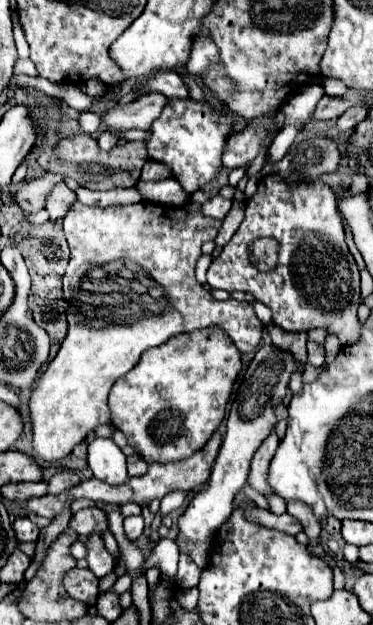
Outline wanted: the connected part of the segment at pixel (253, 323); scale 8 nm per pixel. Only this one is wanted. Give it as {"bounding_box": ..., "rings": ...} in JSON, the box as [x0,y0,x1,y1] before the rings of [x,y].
{"bounding_box":[30,202,262,462],"rings":[[[76,202],[64,218],[64,236],[70,246],[70,264],[64,274],[64,300],[68,302],[68,336],[60,344],[60,352],[46,372],[36,380],[30,398],[32,418],[32,450],[42,462],[66,458],[88,432],[100,424],[110,424],[108,392],[112,384],[130,372],[144,350],[164,344],[168,338],[200,328],[220,326],[246,354],[256,350],[262,340],[262,322],[258,322],[250,302],[226,300],[218,302],[194,276],[196,260],[202,256],[200,246],[216,238],[222,220],[208,218],[200,212],[200,204],[188,202],[182,208],[138,202],[128,206],[84,206]]]}

